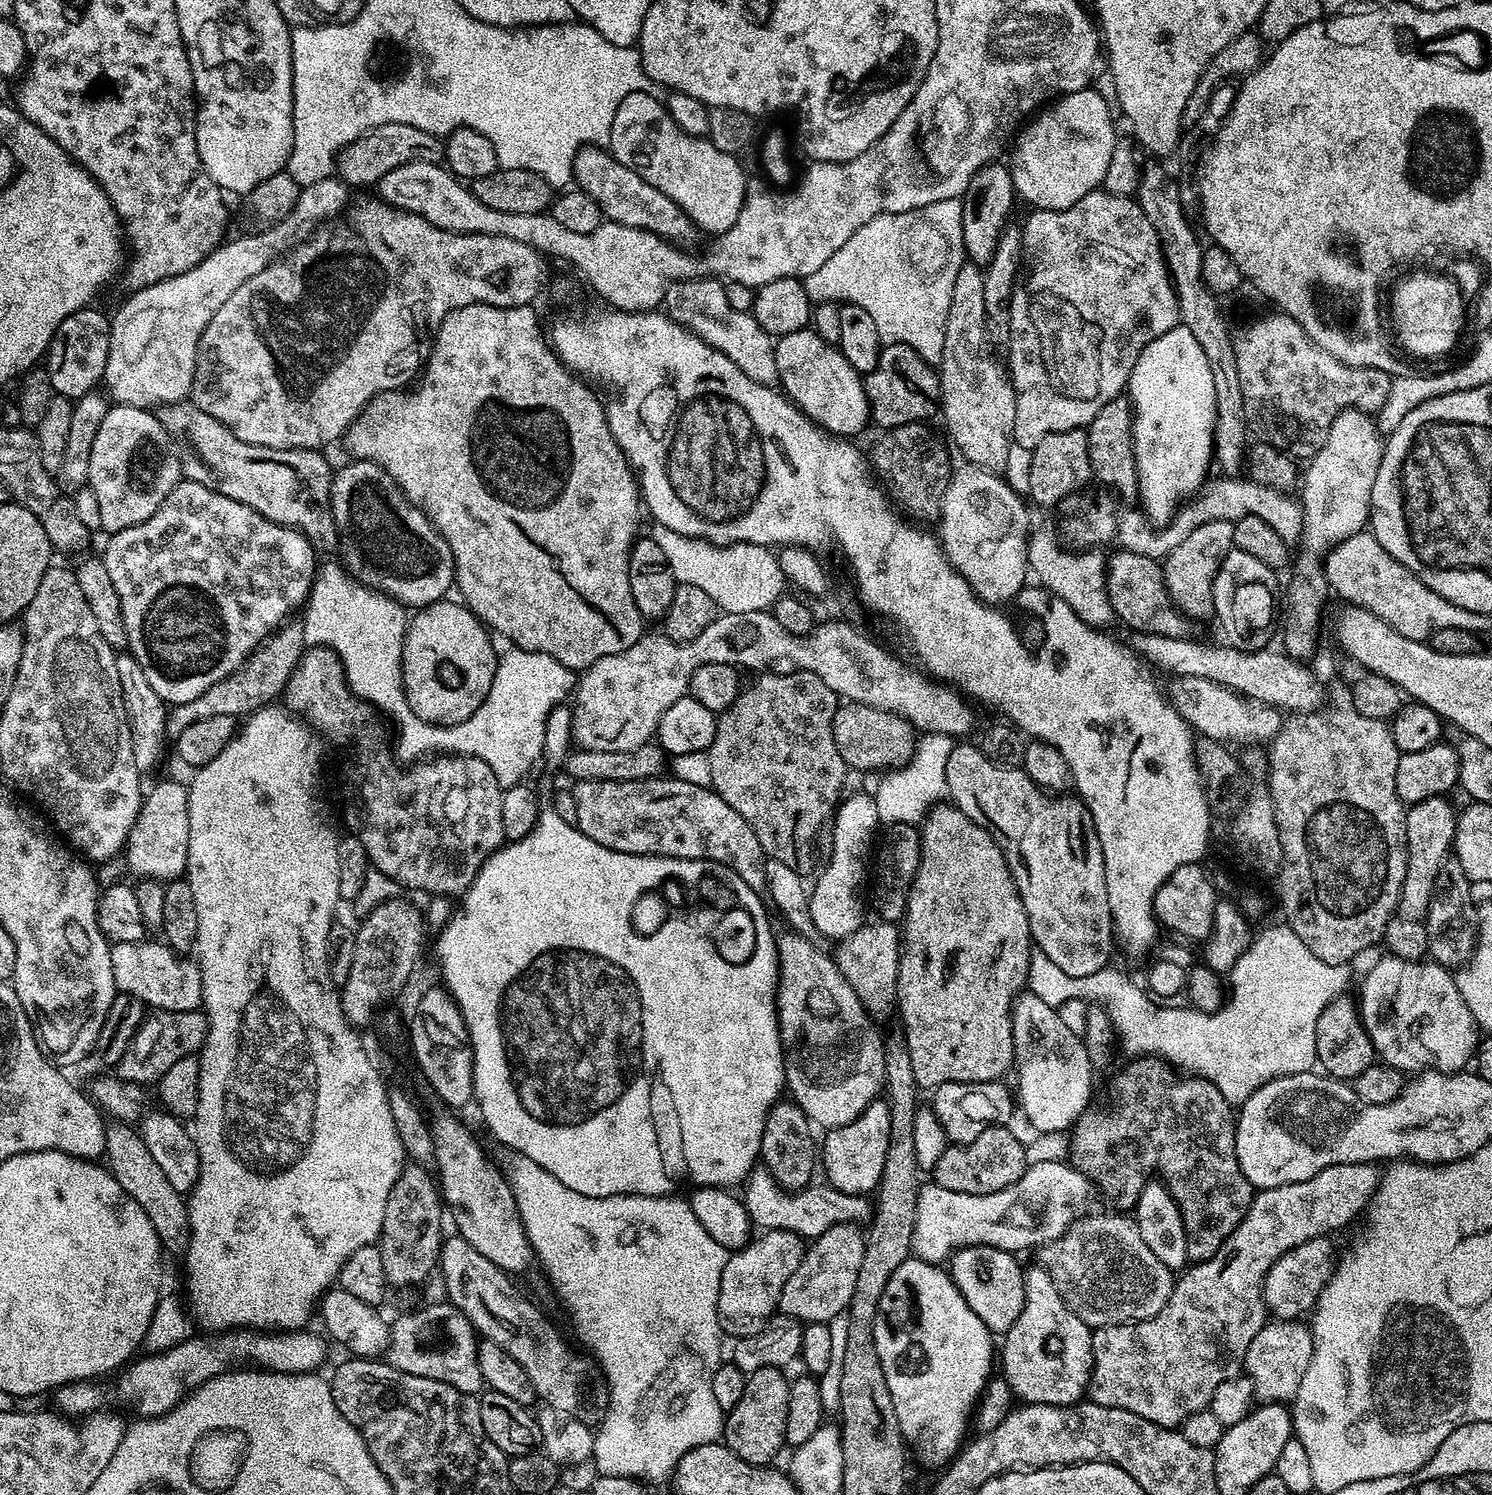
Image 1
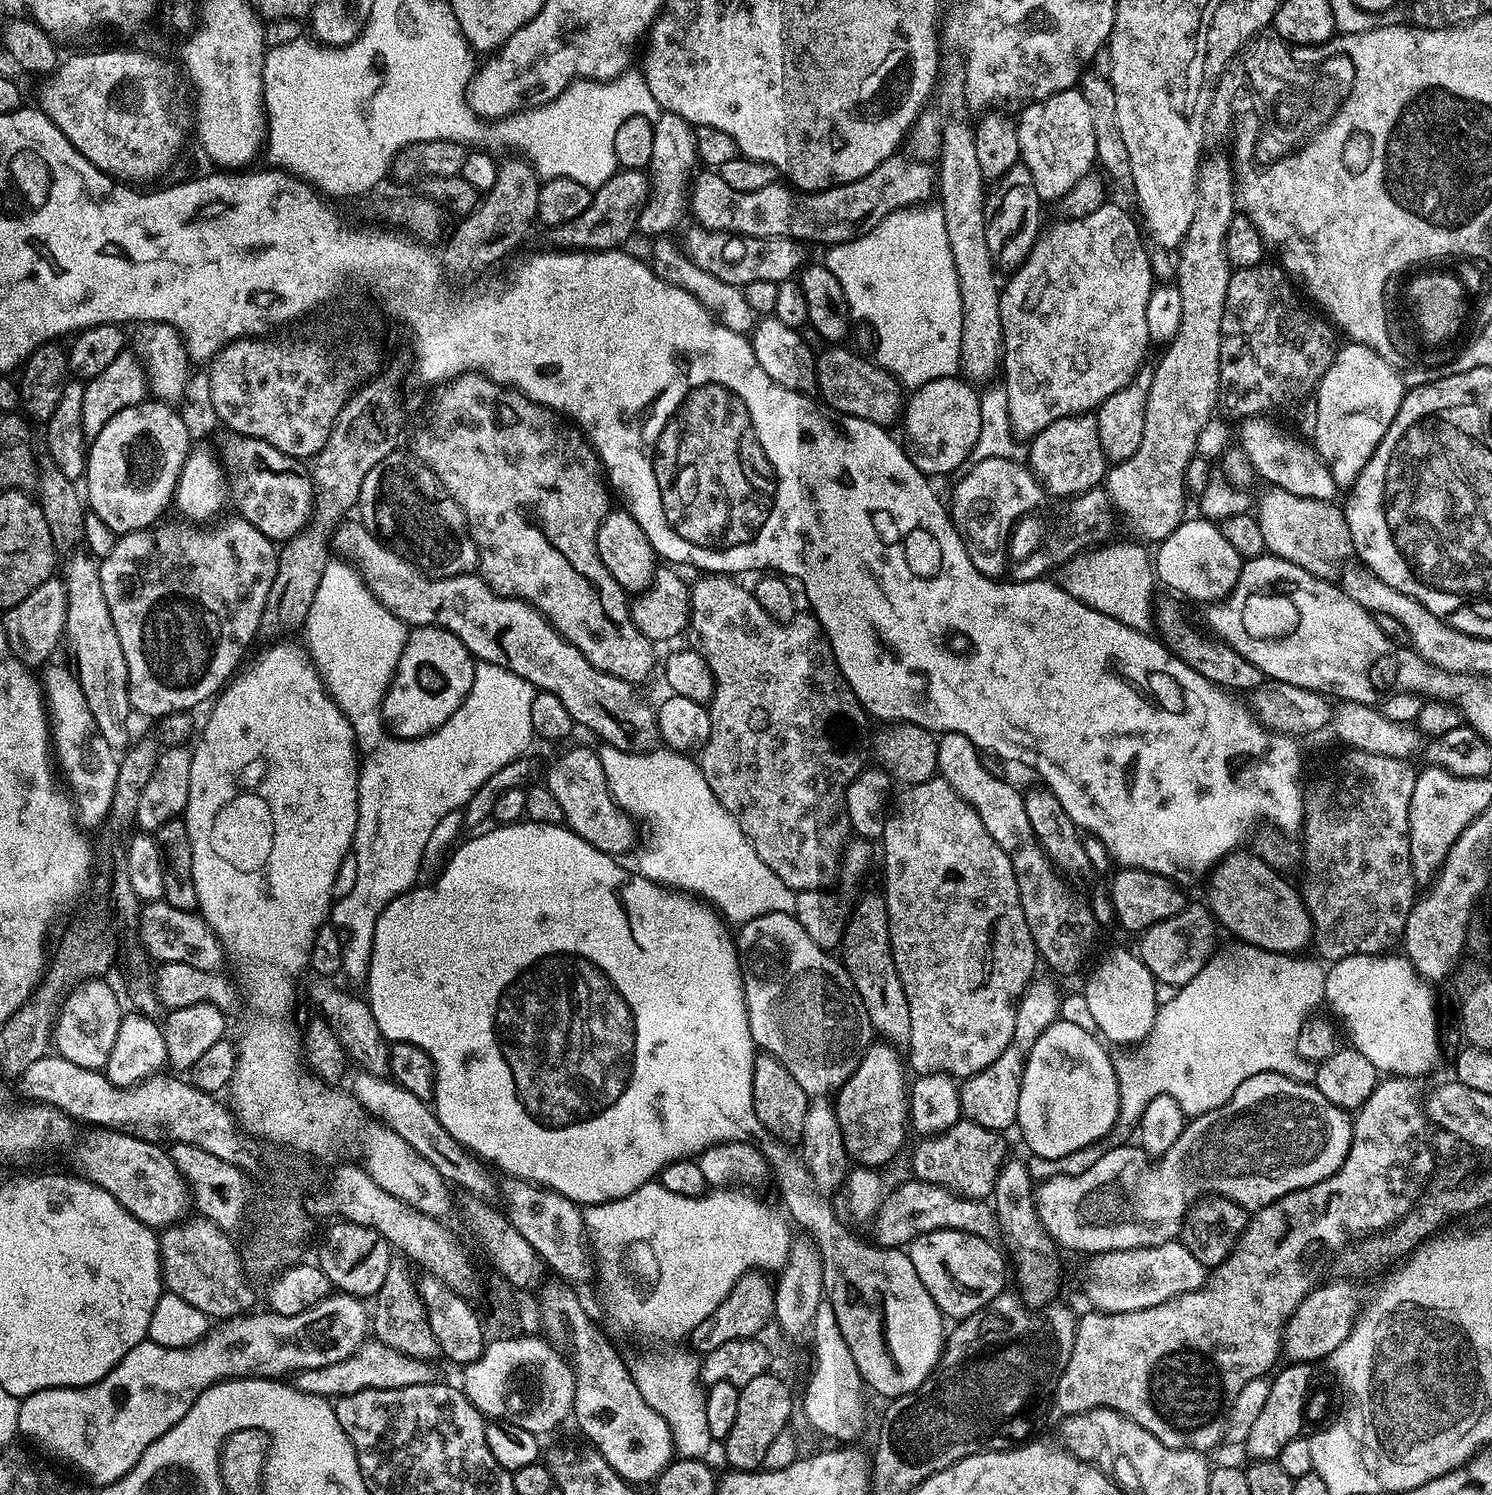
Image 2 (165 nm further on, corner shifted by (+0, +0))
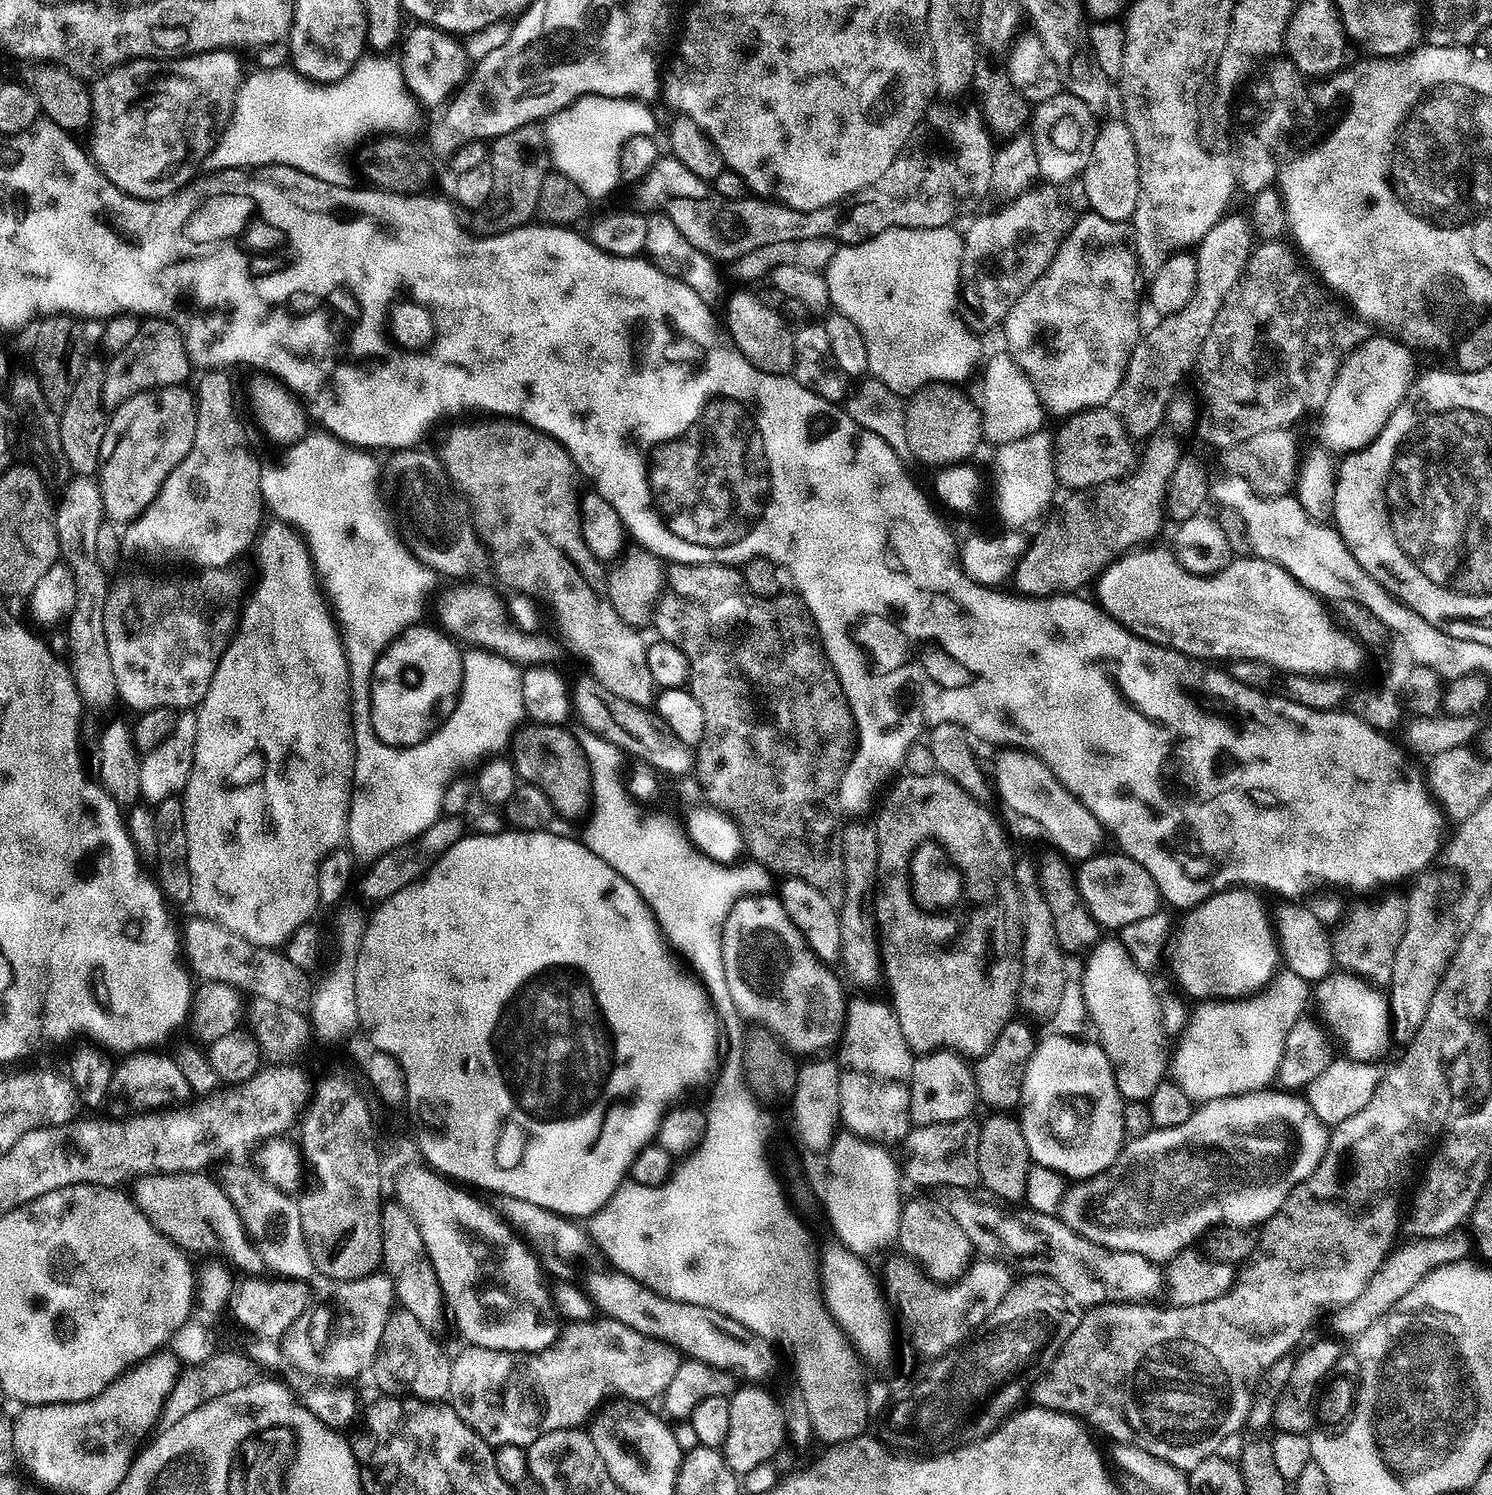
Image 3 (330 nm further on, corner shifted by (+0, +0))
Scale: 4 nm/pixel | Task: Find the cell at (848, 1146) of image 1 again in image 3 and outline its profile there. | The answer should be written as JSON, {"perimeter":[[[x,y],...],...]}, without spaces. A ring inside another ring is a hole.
{"perimeter":[[[860,996],[857,1000],[849,999],[846,1004],[846,1011],[844,1013],[844,1034],[838,1041],[838,1049],[840,1048],[840,1056],[838,1055],[838,1063],[840,1067],[841,1078],[841,1110],[840,1119],[843,1125],[858,1136],[866,1140],[871,1140],[876,1144],[883,1146],[899,1145],[908,1137],[908,1131],[913,1128],[912,1119],[910,1118],[910,1078],[912,1077],[912,1061],[914,1053],[912,1047],[906,1042],[906,1038],[902,1034],[902,1026],[898,1026],[898,1018],[896,1013],[892,1010],[891,1003],[880,1000],[871,1000],[868,996]]]}

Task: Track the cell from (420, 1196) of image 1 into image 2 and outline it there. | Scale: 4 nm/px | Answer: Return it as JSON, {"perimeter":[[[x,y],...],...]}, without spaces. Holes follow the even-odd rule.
{"perimeter":[[[393,1255],[390,1267],[386,1269],[386,1278],[376,1291],[374,1303],[370,1308],[370,1332],[383,1344],[394,1346],[399,1352],[429,1360],[437,1355],[434,1330],[430,1330],[428,1311],[420,1296],[417,1277],[412,1277],[414,1268],[403,1255]]]}

